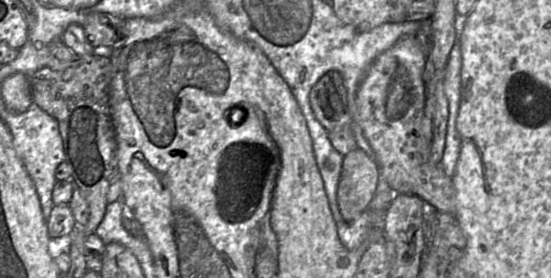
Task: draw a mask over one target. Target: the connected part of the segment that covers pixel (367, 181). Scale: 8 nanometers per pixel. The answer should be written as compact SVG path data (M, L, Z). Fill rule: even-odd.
M356 148L343 157L337 187L337 203L342 218L350 222L368 207L379 180L379 165Z

